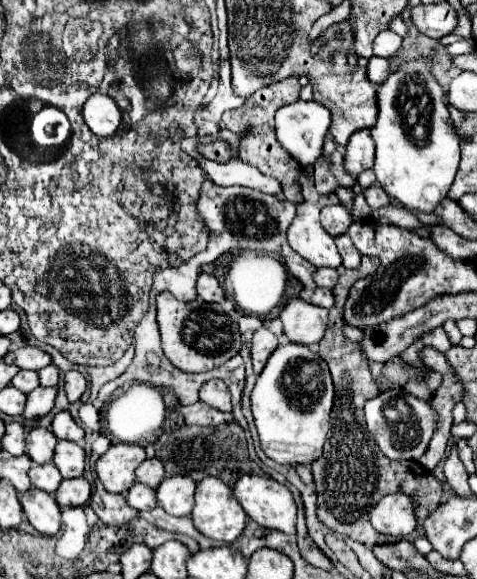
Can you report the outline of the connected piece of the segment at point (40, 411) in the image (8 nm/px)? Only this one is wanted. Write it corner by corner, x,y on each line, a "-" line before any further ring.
37,387
27,395
27,407
23,417
25,419
39,419
45,417
49,411
53,411
57,399
57,389
55,387

